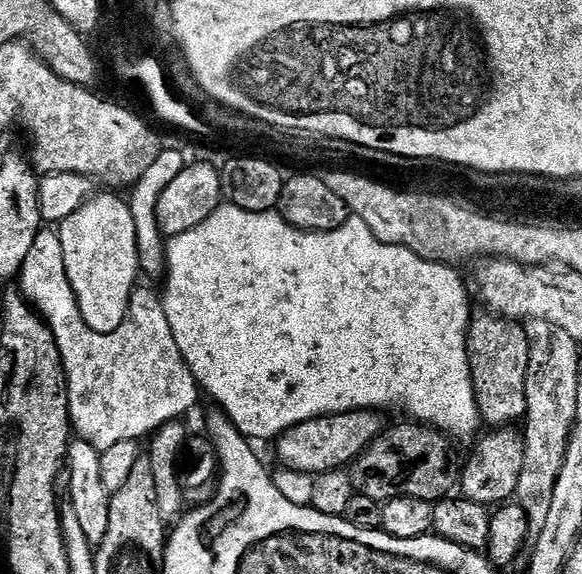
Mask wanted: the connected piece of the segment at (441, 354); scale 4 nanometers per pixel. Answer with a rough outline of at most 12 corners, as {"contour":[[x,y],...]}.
{"contour":[[226,202],[161,299],[248,440],[481,428],[468,285]]}

